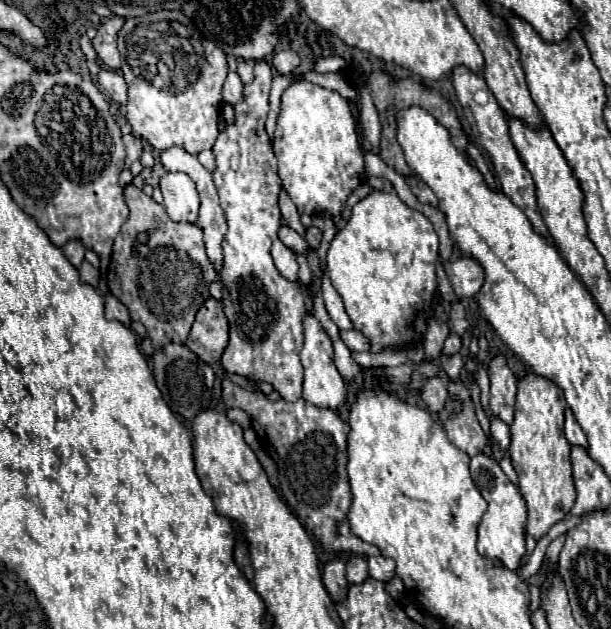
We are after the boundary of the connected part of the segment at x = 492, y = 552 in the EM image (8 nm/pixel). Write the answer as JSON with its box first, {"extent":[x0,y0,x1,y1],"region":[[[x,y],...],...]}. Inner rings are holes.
{"extent":[471,455,527,571],"region":[[[475,455],[471,459],[471,477],[475,485],[479,487],[483,499],[489,503],[481,523],[479,523],[479,541],[477,551],[483,557],[495,559],[503,567],[517,571],[521,557],[527,553],[525,549],[525,521],[527,521],[527,507],[525,499],[519,493],[519,489],[507,479],[507,475],[501,471],[501,467],[487,455]]]}

